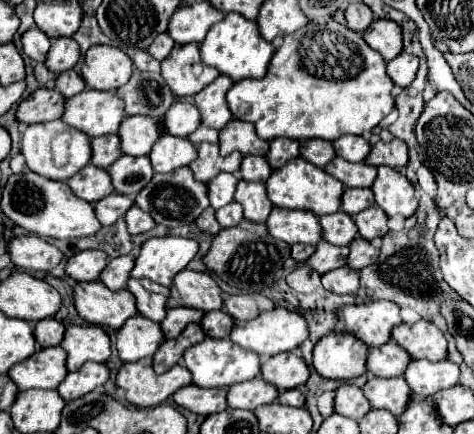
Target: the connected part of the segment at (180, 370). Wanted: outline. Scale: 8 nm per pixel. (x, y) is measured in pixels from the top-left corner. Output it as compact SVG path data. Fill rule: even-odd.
M151 358L123 364L115 384L125 390L129 404L137 408L151 408L167 400L175 390L191 384L191 374L185 366L173 366L169 372L157 376L151 368Z

